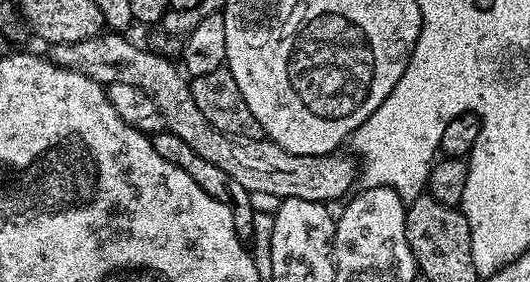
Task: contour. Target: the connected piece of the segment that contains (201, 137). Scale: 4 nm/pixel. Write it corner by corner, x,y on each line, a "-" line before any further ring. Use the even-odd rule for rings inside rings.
102,33
93,39
55,43
51,51
53,62
75,73
83,73
96,83
122,83
143,89
143,93
147,93
155,105
159,105
167,130
175,133
175,137
183,137
183,141
187,141
187,145
191,145
191,149
195,149
203,161
211,161
211,165
219,165
223,173
231,173
231,177
235,177
235,181
239,181
239,185
243,185
243,189
249,192
271,193
278,201
302,199
329,205
332,199
344,200
354,190
353,182
359,179
358,160
348,159
342,153
296,155
278,143
269,142
265,137
236,139
219,133
219,129
212,127
207,117
199,113
199,105
195,105
195,97
189,88
190,80
183,74
182,68
176,62
173,64
172,58
156,50
129,43
124,34

